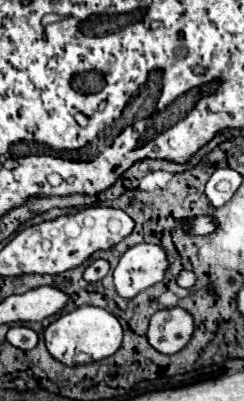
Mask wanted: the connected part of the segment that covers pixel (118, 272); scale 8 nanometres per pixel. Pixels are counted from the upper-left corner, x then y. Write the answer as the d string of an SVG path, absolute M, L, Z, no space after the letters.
M138 244L126 250L114 270L114 286L120 296L134 298L138 292L164 280L168 270L166 252L156 244Z

